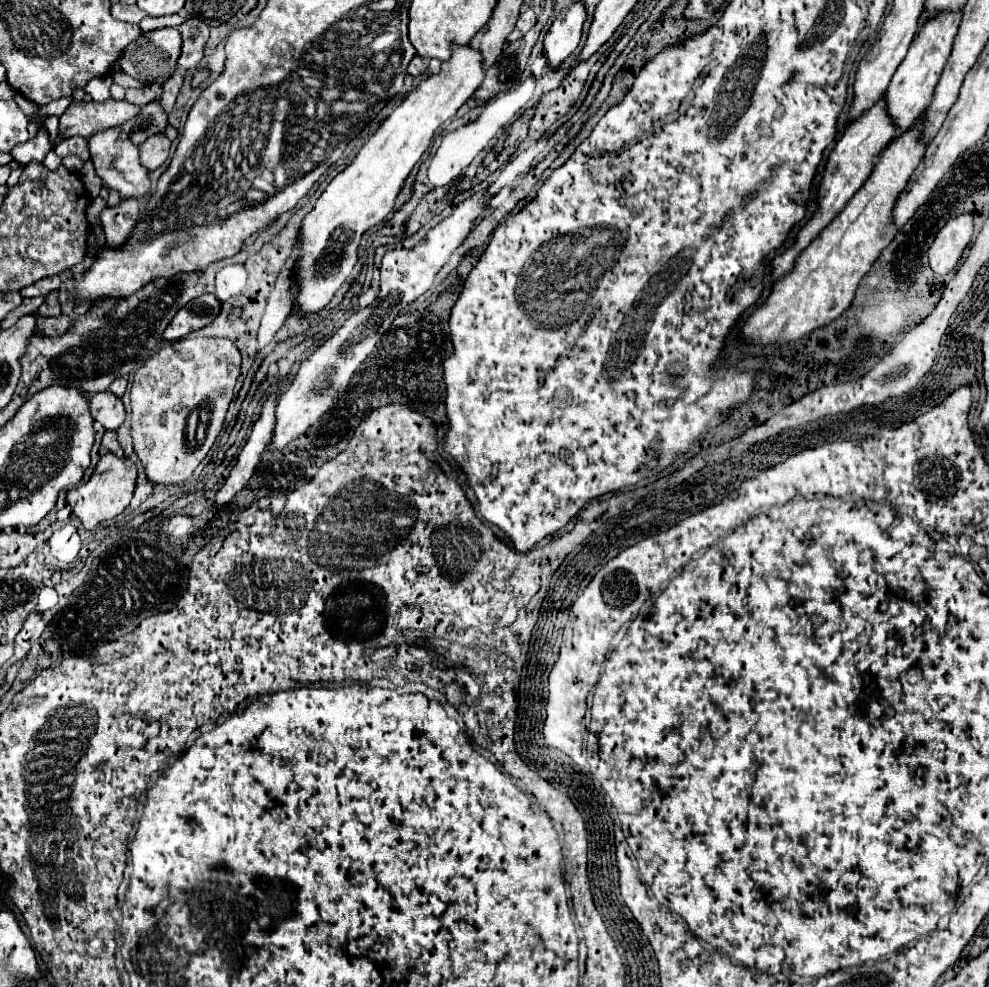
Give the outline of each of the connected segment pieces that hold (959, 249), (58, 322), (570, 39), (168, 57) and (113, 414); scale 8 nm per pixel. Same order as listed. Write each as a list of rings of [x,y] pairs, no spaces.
[[[971,215],[951,217],[945,227],[937,233],[931,249],[929,249],[929,265],[937,275],[947,275],[955,269],[961,259],[969,239],[973,235],[973,219]]]
[[[35,313],[35,321],[37,321],[37,333],[41,335],[61,335],[61,331],[65,331],[65,327],[69,327],[69,317],[67,315],[57,315],[57,317],[41,317]]]
[[[575,1],[569,7],[561,9],[545,35],[545,55],[551,67],[561,65],[577,49],[585,17],[587,11],[581,1]]]
[[[173,27],[141,33],[121,53],[121,69],[141,83],[165,83],[177,69],[181,35]]]
[[[95,393],[91,397],[91,415],[107,431],[115,431],[125,421],[125,407],[113,393]]]

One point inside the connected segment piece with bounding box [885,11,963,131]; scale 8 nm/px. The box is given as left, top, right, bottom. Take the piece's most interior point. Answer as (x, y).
(909, 93)

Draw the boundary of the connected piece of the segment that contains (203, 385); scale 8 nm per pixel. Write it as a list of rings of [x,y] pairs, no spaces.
[[[185,337],[159,349],[135,371],[131,385],[133,447],[153,483],[183,483],[213,447],[233,387],[241,353],[229,339]]]

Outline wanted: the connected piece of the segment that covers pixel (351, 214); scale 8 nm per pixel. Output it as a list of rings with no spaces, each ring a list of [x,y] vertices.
[[[453,43],[451,57],[441,63],[439,73],[431,73],[419,81],[403,103],[383,121],[377,133],[367,139],[351,165],[325,187],[315,209],[303,219],[299,235],[301,247],[295,251],[295,263],[301,265],[295,305],[303,313],[321,311],[347,281],[353,265],[357,263],[361,235],[373,225],[379,225],[393,211],[395,197],[415,163],[431,145],[435,131],[475,93],[483,83],[483,77],[485,69],[481,53],[469,45]]]

